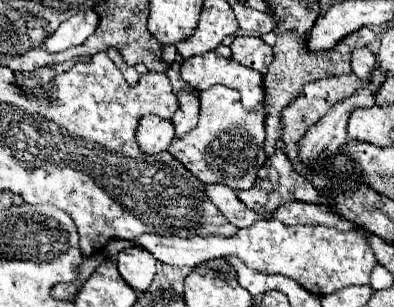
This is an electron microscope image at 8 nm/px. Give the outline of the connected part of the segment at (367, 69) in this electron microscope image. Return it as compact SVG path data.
M368 47L356 49L352 53L352 71L354 71L356 77L364 79L364 83L370 81L376 65L378 65L378 59L376 59L376 55Z

